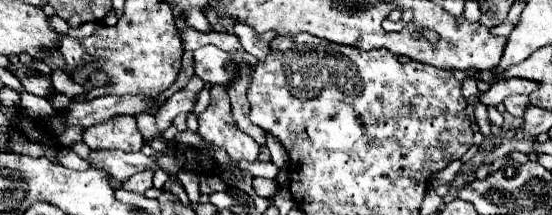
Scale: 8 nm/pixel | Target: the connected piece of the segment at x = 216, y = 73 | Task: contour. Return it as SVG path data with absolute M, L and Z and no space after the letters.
M206 45L194 51L194 71L196 75L210 83L210 85L222 85L224 89L230 85L230 81L234 81L238 77L238 63L232 59L230 53L214 47L214 45Z

